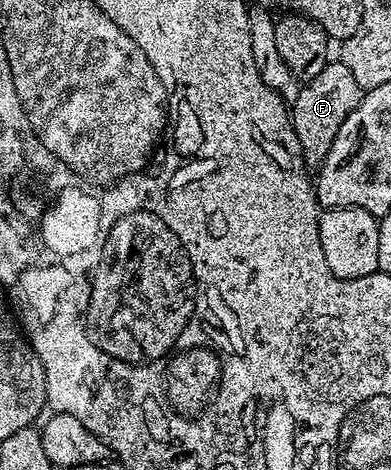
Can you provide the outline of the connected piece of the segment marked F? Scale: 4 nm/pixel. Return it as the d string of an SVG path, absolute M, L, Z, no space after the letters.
M329 61L317 77L306 80L300 86L297 97L289 107L291 124L297 133L297 141L303 150L304 160L308 164L318 165L329 153L329 145L333 137L337 137L337 129L345 125L345 117L357 109L363 100L364 87L357 85L353 73L341 61Z

